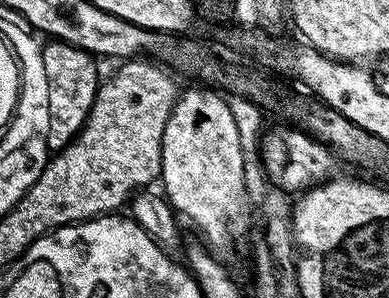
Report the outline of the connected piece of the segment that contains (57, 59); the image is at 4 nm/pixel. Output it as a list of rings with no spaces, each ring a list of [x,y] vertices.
[[[50,39],[42,47],[43,70],[47,74],[47,102],[49,103],[49,125],[47,126],[47,146],[50,153],[58,153],[77,137],[85,124],[97,97],[99,79],[97,64],[82,48],[73,48],[64,40]]]

